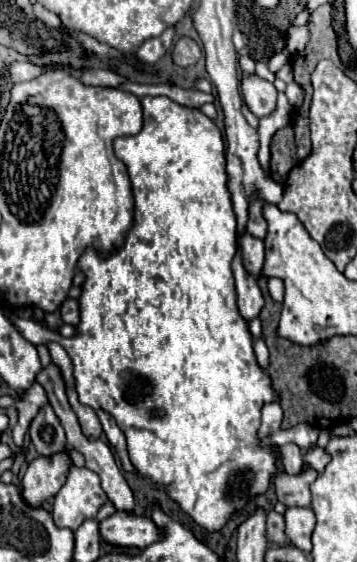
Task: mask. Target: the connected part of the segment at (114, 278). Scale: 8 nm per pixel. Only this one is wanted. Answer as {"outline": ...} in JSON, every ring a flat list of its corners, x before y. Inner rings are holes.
{"outline":[[144,96,144,126,134,136,120,136,114,140,116,156,126,164,134,194,134,226,128,230,124,246,116,248,110,256,98,256,96,248,90,246,78,260,78,270,86,276,80,294,80,324,76,326,76,336,60,338,58,344,68,352,74,364,74,384,78,398,84,406,92,410,104,410,116,418,116,424,124,430,128,438,128,454,136,470,148,478,158,482,166,494,176,500,192,520,208,530,220,530,226,524,232,512,244,510,246,504,254,500,254,496,262,494,270,478,276,474,276,452,274,448,260,446,256,438,256,430,260,426,260,408,264,402,272,402,278,396,272,390,270,376,256,364,252,350,252,334,248,330,246,320,238,314,236,308,236,290,232,276,232,260,236,256,236,216,232,212,232,196,228,190,228,174,226,174,226,154,224,154,224,138,218,126,202,114,198,108,184,108,172,102,166,96]]}

